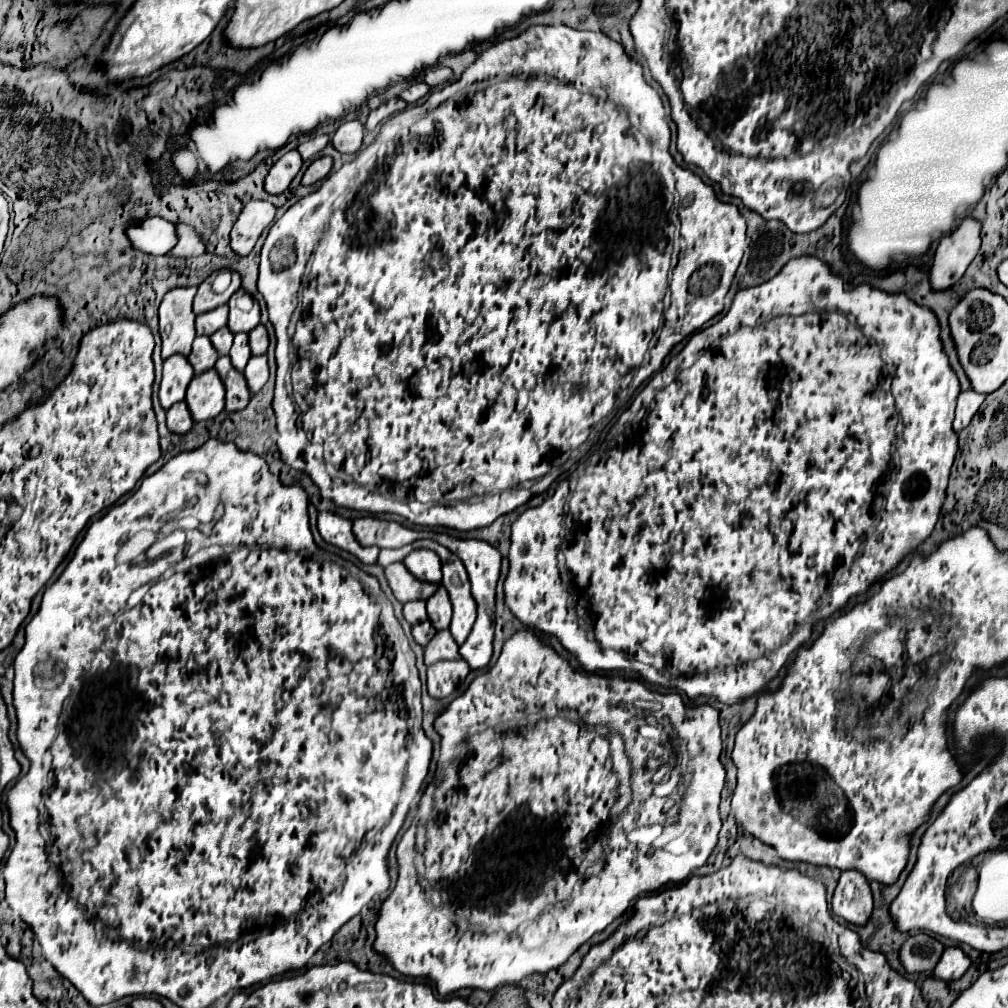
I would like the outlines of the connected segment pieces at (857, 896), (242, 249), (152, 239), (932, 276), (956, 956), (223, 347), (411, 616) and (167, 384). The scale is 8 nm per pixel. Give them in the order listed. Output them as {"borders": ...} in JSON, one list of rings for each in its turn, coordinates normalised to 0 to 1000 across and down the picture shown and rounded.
{"borders":[[[[837,864],[825,890],[825,904],[841,916],[859,918],[865,908],[865,886],[859,870],[849,864]]],[[[266,199],[244,201],[236,219],[232,221],[230,231],[228,231],[230,249],[234,253],[240,253],[240,255],[246,253],[252,247],[260,227],[270,221],[272,213],[274,213],[274,205]]],[[[149,215],[137,223],[129,223],[127,235],[135,247],[147,253],[165,253],[175,243],[175,225],[161,215]]],[[[958,215],[946,227],[946,231],[940,231],[933,237],[921,269],[925,289],[942,287],[956,273],[958,265],[972,247],[972,225],[972,219]]],[[[938,939],[927,961],[927,969],[935,973],[946,973],[952,971],[960,963],[960,959],[962,959],[962,951],[952,939]]],[[[220,324],[218,328],[214,328],[214,330],[208,332],[208,338],[210,338],[212,346],[216,348],[216,352],[224,352],[224,350],[228,348],[228,344],[230,344],[230,336],[232,336],[232,332],[228,330],[226,324]]],[[[407,596],[401,600],[401,614],[407,618],[407,620],[413,620],[413,618],[419,618],[423,616],[423,598],[421,596]]],[[[173,352],[163,358],[163,368],[159,378],[159,400],[163,408],[167,408],[173,400],[183,398],[185,384],[190,374],[192,374],[192,366],[185,354]]]]}

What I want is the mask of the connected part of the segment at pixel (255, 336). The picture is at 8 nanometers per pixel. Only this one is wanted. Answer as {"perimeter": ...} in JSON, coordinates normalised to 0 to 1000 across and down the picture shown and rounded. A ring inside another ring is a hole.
{"perimeter":[[[256,322],[254,326],[248,328],[248,346],[250,346],[250,352],[262,352],[264,346],[266,346],[266,330],[264,330],[264,324],[262,322]]]}

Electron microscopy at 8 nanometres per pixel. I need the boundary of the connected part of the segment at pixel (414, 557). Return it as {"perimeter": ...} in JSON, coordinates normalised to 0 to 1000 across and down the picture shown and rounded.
{"perimeter":[[[413,545],[401,555],[403,564],[417,576],[425,578],[437,578],[438,566],[437,566],[437,555],[433,549],[425,545]]]}

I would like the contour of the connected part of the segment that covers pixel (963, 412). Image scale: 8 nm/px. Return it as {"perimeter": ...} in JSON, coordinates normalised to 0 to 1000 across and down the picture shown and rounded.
{"perimeter":[[[964,386],[954,388],[950,392],[950,402],[948,402],[948,416],[946,416],[946,428],[952,430],[956,424],[962,422],[964,414],[968,412],[968,408],[972,406],[972,402],[976,400],[976,392],[968,390]]]}

